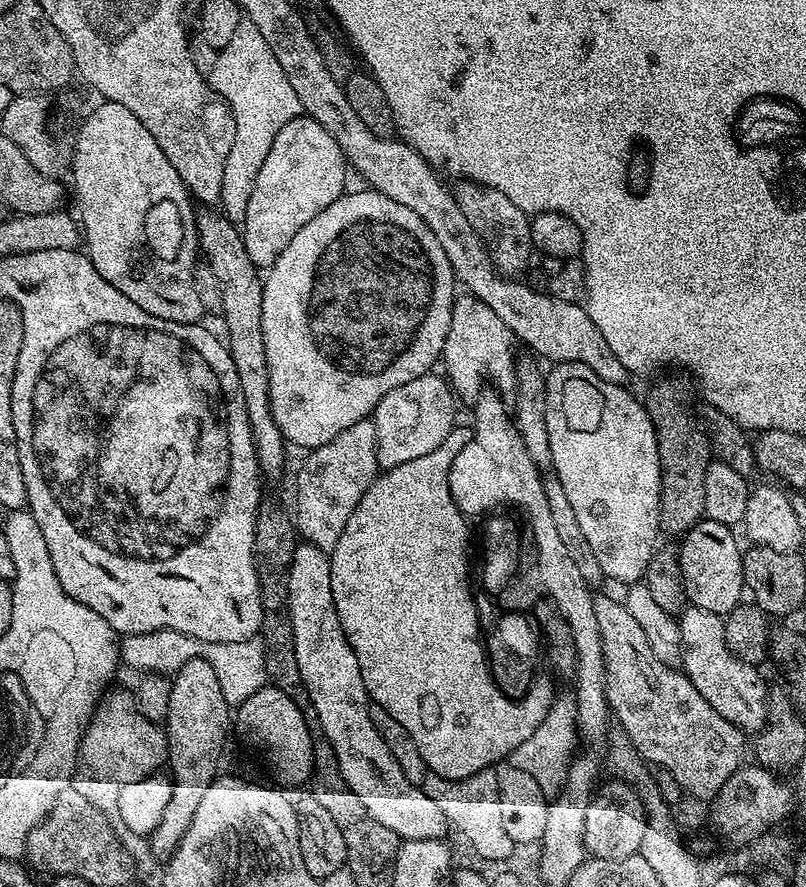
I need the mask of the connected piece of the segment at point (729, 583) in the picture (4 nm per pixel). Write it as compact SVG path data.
M707 518L699 520L691 530L684 533L678 544L682 578L686 586L689 605L710 610L725 617L742 603L745 595L744 558L742 547L729 525Z

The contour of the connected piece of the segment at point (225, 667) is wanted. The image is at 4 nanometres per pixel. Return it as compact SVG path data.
M163 628L133 636L125 635L119 641L120 659L126 665L144 674L175 674L192 658L201 656L210 662L218 676L222 694L228 705L239 706L260 688L269 683L266 674L266 654L263 639L253 638L242 642L210 642L182 634L178 630Z

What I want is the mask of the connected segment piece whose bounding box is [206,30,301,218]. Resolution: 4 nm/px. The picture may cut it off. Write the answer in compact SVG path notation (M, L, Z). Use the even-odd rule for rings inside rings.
M242 30L236 35L236 39L231 40L227 48L219 49L216 61L212 64L212 73L207 73L206 79L213 88L217 89L221 96L226 98L228 109L232 111L232 117L236 123L236 144L230 146L230 156L228 158L228 173L222 174L224 185L222 186L222 198L220 204L226 209L227 215L232 218L243 217L244 207L250 203L250 190L254 190L254 178L266 162L266 154L270 154L269 145L274 142L274 134L282 130L280 116L288 116L288 108L301 108L298 98L288 100L288 88L290 82L280 84L282 67L278 65L272 68L274 54L264 52L267 46L266 41L255 30Z

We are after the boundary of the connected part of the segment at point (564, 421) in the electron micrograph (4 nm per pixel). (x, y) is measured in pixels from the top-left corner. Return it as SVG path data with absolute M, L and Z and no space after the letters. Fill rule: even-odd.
M556 364L553 372L547 373L546 384L546 427L549 434L550 454L552 455L551 471L562 482L562 490L566 490L566 498L570 502L574 514L578 514L578 526L582 526L582 534L586 534L586 542L590 542L590 550L594 550L594 558L598 558L598 566L605 577L621 580L624 586L632 586L643 577L646 566L650 562L652 553L658 547L656 536L660 531L660 459L658 458L658 442L656 431L650 422L648 412L639 399L635 400L623 384L606 382L598 378L594 370L585 364Z

